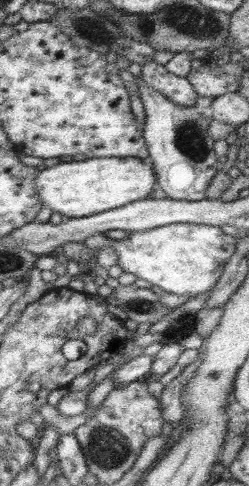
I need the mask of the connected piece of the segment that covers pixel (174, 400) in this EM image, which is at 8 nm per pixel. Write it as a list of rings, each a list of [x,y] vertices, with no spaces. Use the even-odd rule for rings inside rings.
[[[200,349],[198,353],[198,358],[195,359],[194,362],[189,363],[189,365],[186,365],[167,385],[164,385],[161,396],[159,397],[159,401],[161,402],[161,418],[165,419],[165,421],[168,421],[174,426],[179,424],[184,419],[183,403],[181,403],[181,394],[183,394],[187,382],[194,376],[196,369],[199,367],[199,354],[201,354]]]

